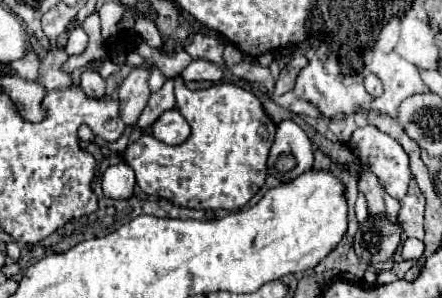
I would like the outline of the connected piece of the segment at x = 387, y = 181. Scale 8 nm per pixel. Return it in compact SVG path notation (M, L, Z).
M367 125L351 135L349 145L353 147L353 153L357 147L359 157L365 159L391 197L401 199L407 193L413 175L409 169L409 157L395 139L381 133L377 127Z

